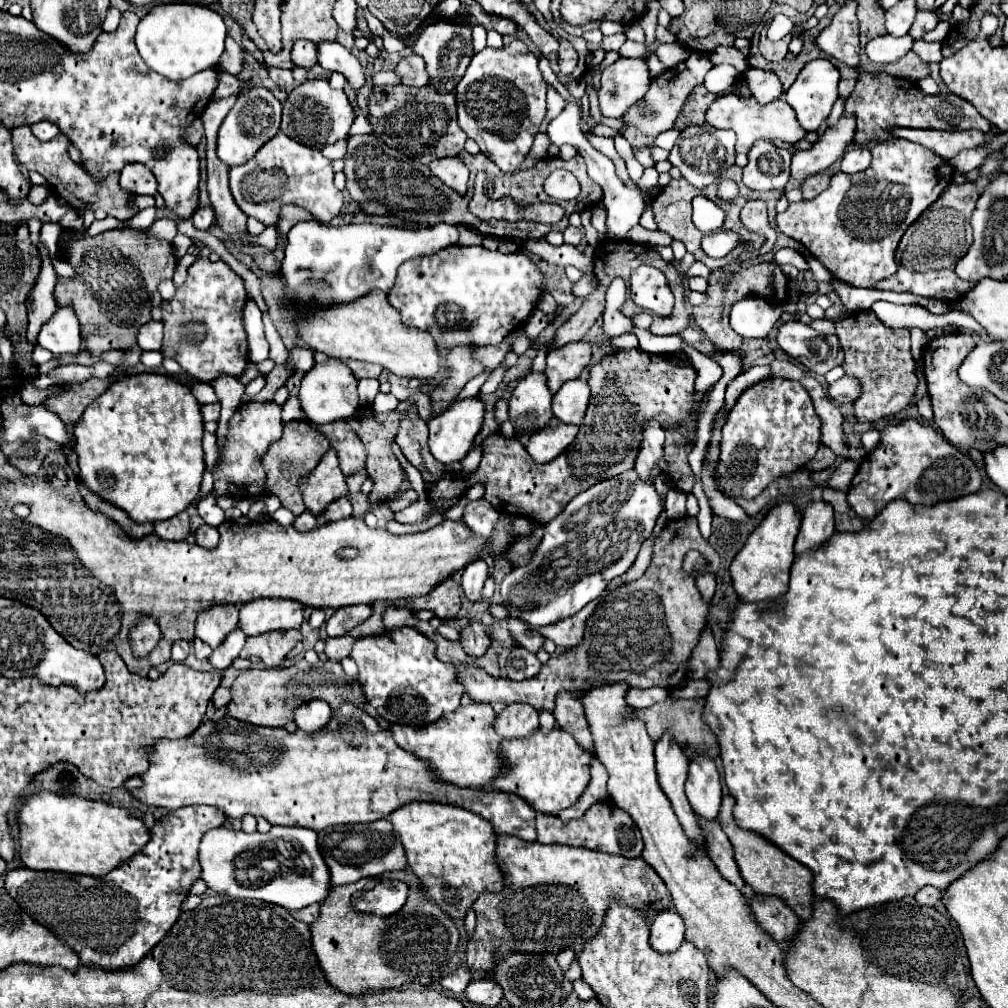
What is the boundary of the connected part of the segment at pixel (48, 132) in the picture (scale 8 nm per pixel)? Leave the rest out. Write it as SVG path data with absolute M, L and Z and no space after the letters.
M36 122L30 126L32 128L32 134L38 138L38 140L52 140L60 130L58 126L54 126L52 122Z

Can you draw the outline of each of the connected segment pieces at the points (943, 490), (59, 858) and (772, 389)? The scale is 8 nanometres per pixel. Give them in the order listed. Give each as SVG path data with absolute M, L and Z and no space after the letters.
M904 420L882 430L880 444L864 456L848 490L848 504L858 518L870 522L892 500L906 500L912 506L934 506L980 490L982 476L976 464L954 448L932 426L918 420Z
M36 792L18 812L18 824L20 858L26 868L84 874L92 878L102 878L120 866L120 862L138 854L150 838L144 822L130 816L124 808L52 792Z
M772 376L744 390L742 396L736 400L734 408L730 410L728 420L722 428L720 462L718 462L720 480L728 494L750 500L760 496L770 482L784 476L792 476L796 470L808 464L814 458L818 448L820 448L820 418L814 412L810 394L804 390L800 382Z

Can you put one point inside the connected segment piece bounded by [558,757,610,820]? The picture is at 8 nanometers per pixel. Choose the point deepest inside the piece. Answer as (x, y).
(596, 792)

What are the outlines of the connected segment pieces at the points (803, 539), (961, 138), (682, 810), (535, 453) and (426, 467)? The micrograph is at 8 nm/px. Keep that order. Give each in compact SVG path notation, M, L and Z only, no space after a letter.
M812 502L804 510L802 526L796 536L794 554L800 556L808 550L818 548L834 534L834 512L832 506L826 502Z
M894 128L896 138L904 138L916 144L926 146L940 158L950 160L964 148L980 148L986 140L986 134L980 130L954 130L954 132L940 132L940 130L908 130L908 128Z
M664 730L664 734L656 742L656 770L658 770L658 782L664 794L668 796L668 800L672 802L672 808L682 828L698 846L702 846L700 826L684 794L688 756L684 754L684 750L680 750L680 746L676 746L676 740L672 738L672 734L668 734L668 730Z
M552 418L544 426L544 430L540 430L538 434L532 434L526 450L534 458L534 462L544 464L560 456L574 442L576 434L578 434L576 426L564 424L564 422L558 422L558 418Z
M416 406L406 410L406 418L400 422L396 444L400 446L406 460L420 470L422 480L426 488L430 490L436 480L440 480L446 472L444 464L436 464L430 450L428 450L428 426L424 420L420 420Z

